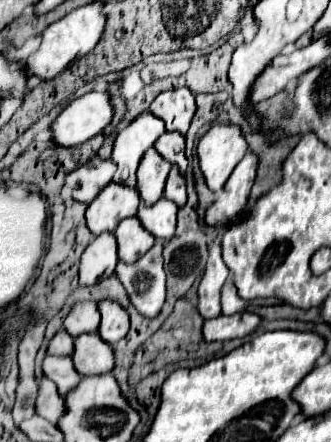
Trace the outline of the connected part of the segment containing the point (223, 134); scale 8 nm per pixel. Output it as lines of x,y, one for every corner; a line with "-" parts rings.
227,124
211,126
207,130
197,144
197,158
205,184
211,192
219,192
225,186
233,168
245,156
245,150
247,142
239,126

